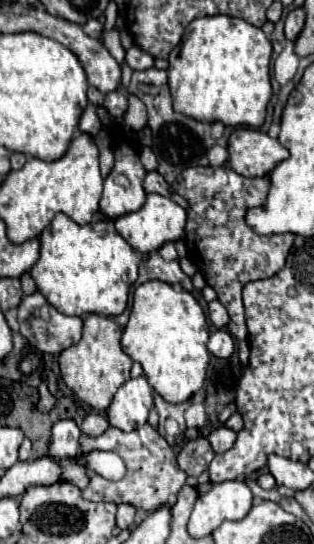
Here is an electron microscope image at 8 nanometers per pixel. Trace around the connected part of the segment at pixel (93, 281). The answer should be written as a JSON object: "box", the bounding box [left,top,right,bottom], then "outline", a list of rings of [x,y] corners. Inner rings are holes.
{"box":[30,214,138,316],"outline":[[[56,214],[40,234],[40,258],[30,270],[36,288],[62,314],[118,316],[126,310],[128,292],[138,278],[138,256],[116,232],[112,220],[78,226],[66,214]]]}

